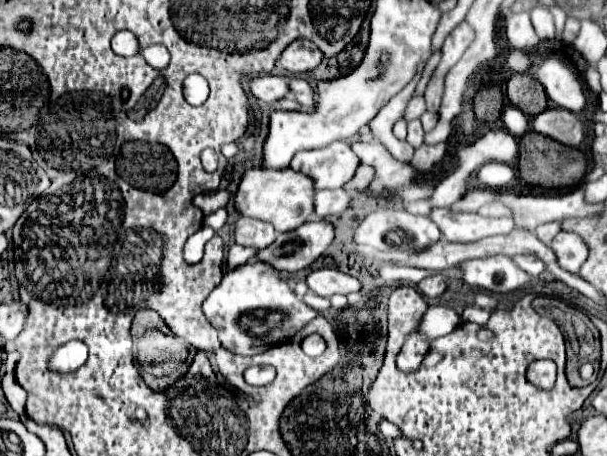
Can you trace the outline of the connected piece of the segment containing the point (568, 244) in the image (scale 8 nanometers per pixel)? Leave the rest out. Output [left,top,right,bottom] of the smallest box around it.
[553,231,589,273]

